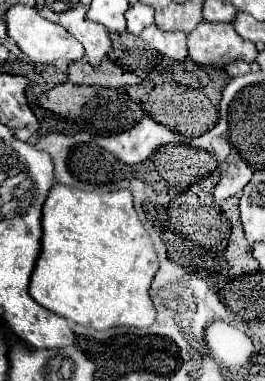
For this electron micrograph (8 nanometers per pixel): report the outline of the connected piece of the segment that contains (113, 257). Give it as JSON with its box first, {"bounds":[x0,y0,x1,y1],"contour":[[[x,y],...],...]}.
{"bounds":[30,185,158,334],"contour":[[[54,185],[44,203],[42,227],[42,251],[30,277],[30,295],[36,303],[66,317],[75,334],[78,325],[108,331],[112,327],[148,327],[154,323],[156,307],[148,291],[158,271],[158,255],[150,233],[142,227],[134,211],[130,191],[92,193],[68,185]]]}

